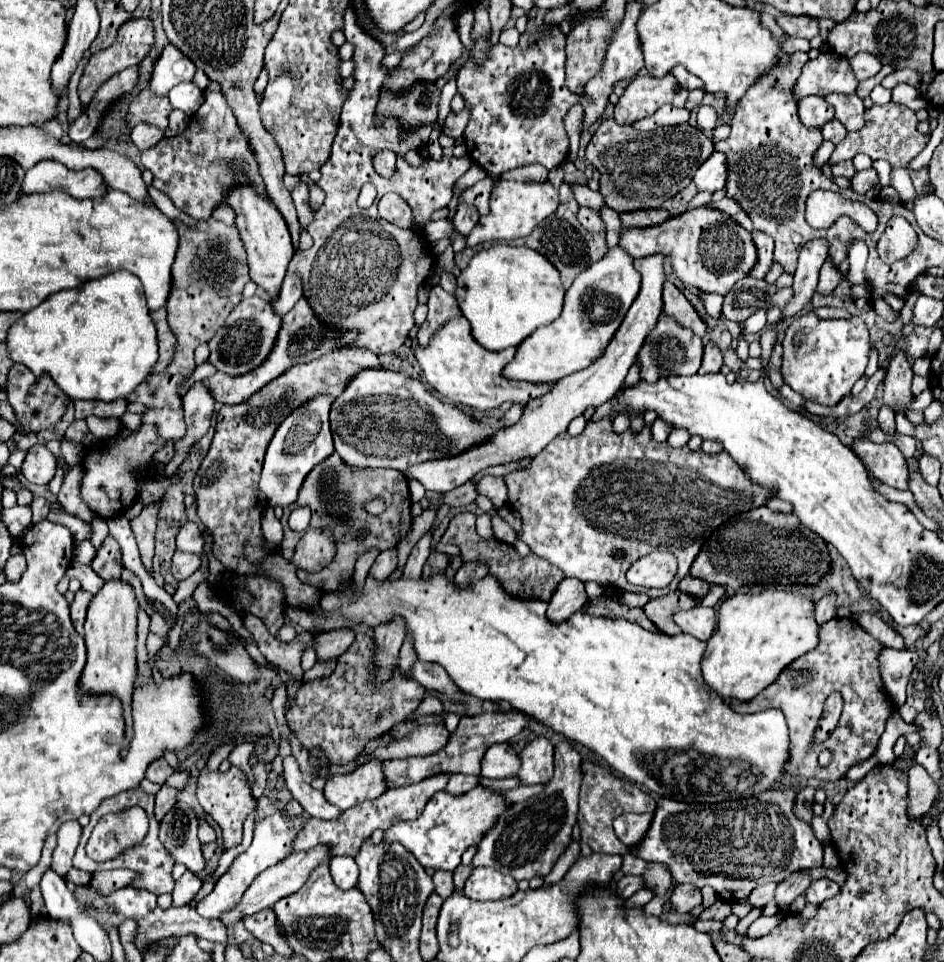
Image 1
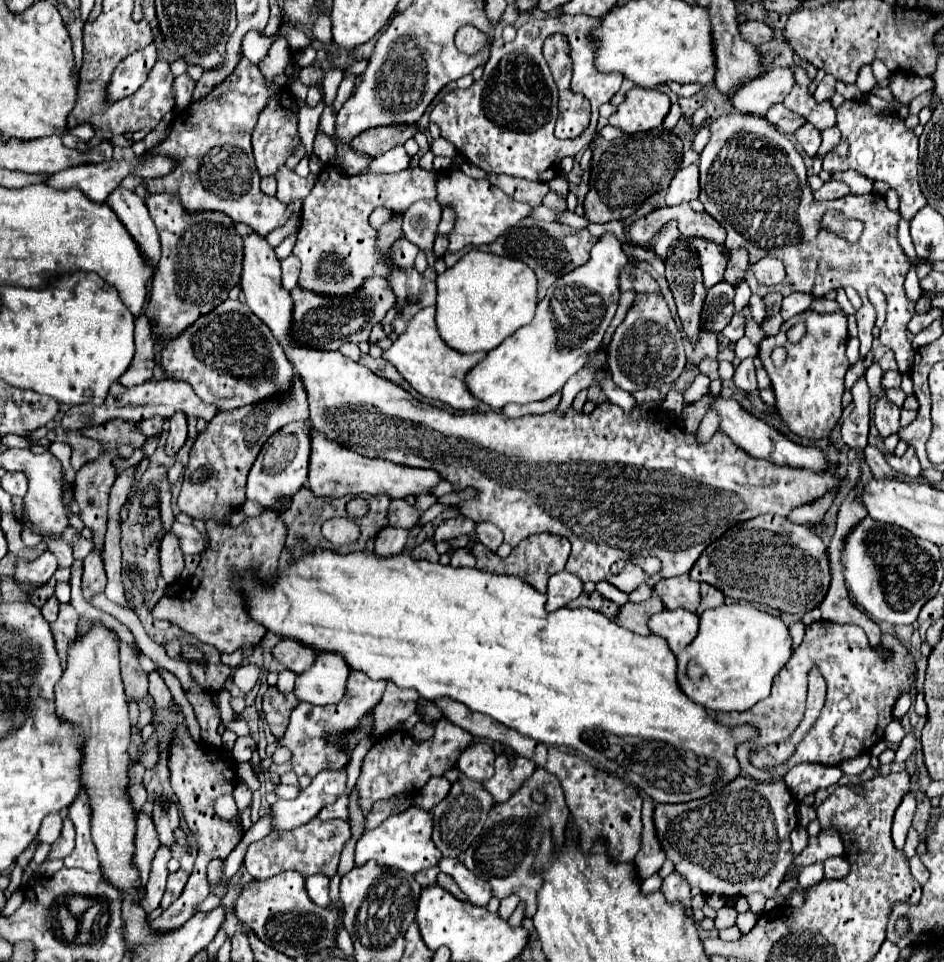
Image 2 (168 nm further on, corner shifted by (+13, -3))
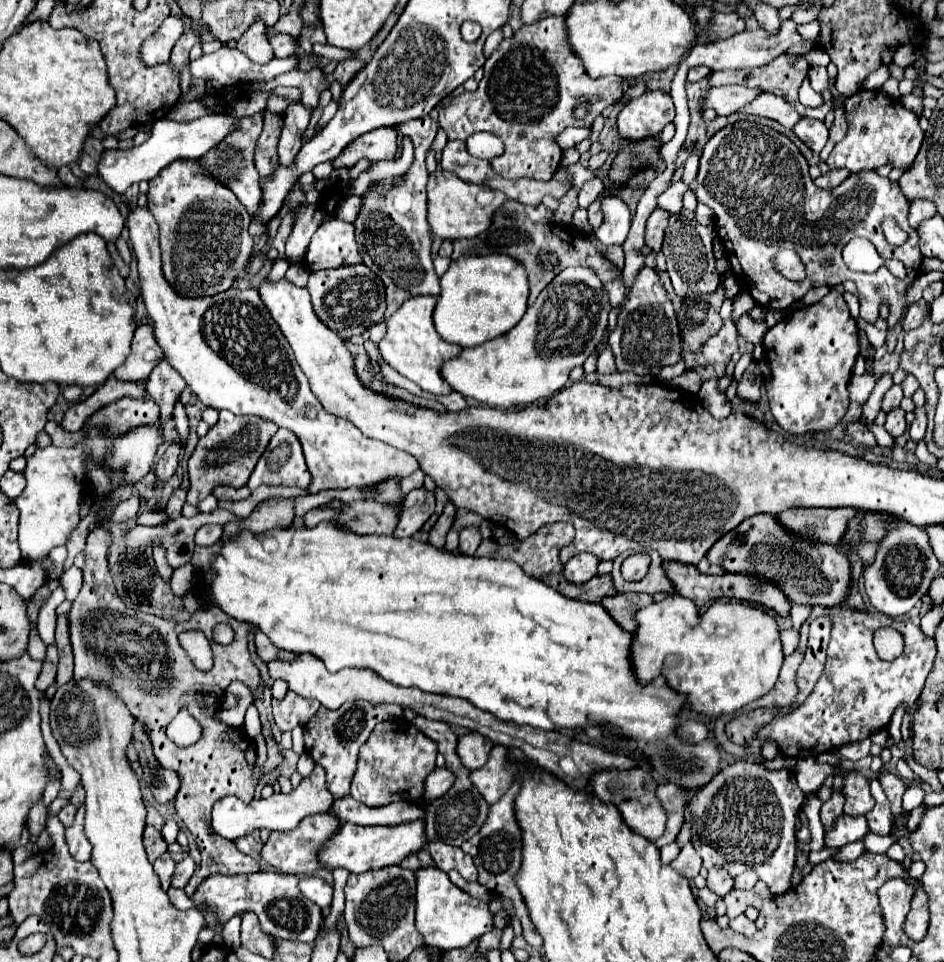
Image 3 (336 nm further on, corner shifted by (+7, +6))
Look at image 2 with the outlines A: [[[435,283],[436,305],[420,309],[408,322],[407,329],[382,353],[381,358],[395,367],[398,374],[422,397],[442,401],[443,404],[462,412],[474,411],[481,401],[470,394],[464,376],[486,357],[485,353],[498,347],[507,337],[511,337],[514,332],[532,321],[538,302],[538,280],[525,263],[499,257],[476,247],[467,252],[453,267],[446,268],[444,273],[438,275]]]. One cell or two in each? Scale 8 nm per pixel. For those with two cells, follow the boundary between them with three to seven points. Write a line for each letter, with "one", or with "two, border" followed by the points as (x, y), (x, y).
A: two, border (435, 306), (435, 327), (439, 336), (449, 346), (463, 353), (485, 352)

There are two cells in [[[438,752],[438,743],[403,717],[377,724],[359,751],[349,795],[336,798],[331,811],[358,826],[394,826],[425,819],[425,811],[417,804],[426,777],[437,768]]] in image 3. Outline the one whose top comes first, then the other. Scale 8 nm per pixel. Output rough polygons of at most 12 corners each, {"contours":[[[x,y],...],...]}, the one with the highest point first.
{"contours":[[[403,717],[361,746],[349,795],[418,804],[438,743]],[[350,795],[336,798],[331,811],[358,826],[394,826],[425,819],[411,802],[371,807]]]}

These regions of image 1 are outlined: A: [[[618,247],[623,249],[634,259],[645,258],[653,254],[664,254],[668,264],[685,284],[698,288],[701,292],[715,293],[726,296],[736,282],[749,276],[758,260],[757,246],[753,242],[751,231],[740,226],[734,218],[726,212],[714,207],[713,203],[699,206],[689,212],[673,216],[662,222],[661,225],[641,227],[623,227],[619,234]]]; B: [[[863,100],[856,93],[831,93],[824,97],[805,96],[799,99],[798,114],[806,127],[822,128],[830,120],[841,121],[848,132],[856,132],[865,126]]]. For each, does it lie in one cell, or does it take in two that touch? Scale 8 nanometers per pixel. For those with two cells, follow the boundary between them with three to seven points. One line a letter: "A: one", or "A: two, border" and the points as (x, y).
A: one
B: two, border (824, 96), (824, 99), (833, 108), (835, 118)

